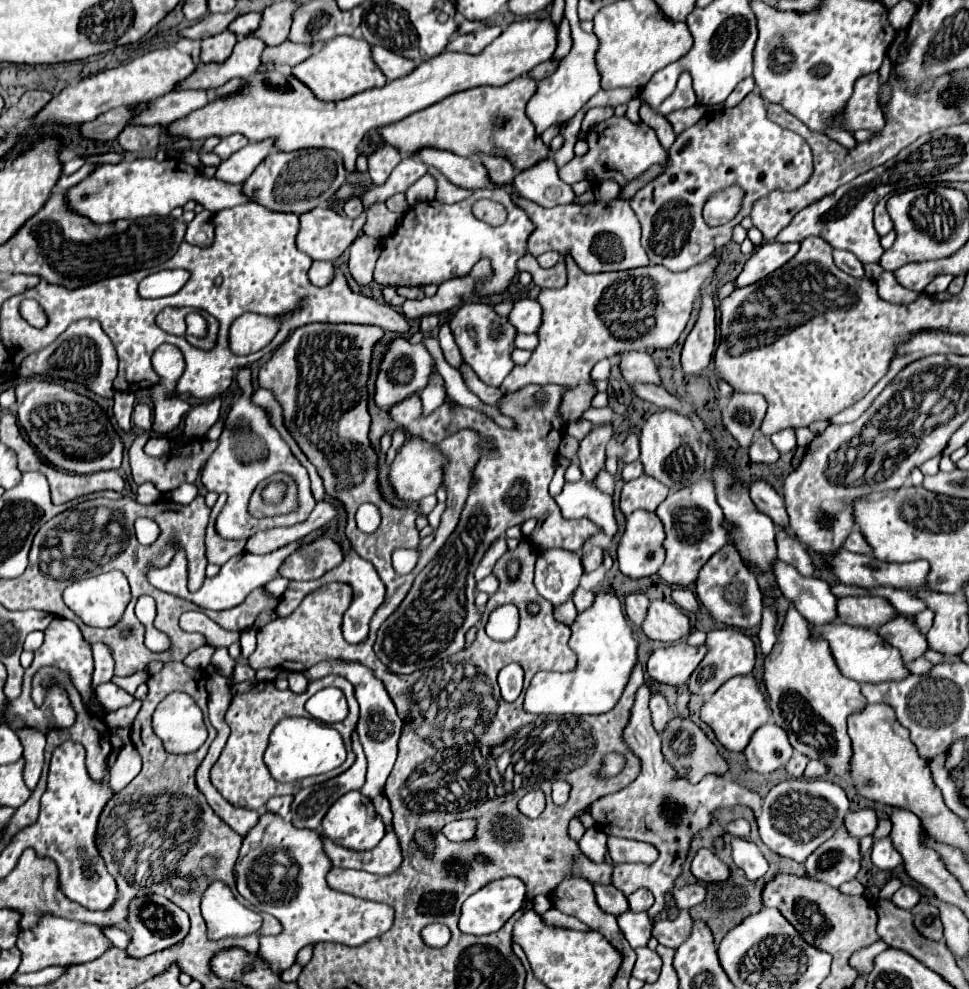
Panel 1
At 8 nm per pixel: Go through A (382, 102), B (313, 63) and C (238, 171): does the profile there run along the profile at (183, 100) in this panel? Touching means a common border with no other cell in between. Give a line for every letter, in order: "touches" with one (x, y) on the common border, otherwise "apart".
A: touches (191, 112)
B: apart
C: apart

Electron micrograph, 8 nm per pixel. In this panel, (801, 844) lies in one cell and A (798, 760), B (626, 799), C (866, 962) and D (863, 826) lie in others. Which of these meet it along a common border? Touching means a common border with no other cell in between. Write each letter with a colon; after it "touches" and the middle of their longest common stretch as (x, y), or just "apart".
A: touches (795, 777)
B: touches (761, 808)
C: apart
D: touches (844, 816)

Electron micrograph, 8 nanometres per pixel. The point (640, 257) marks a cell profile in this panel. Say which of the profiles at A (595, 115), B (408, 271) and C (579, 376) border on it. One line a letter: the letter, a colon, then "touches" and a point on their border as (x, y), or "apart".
A: apart
B: touches (527, 218)
C: touches (601, 271)

